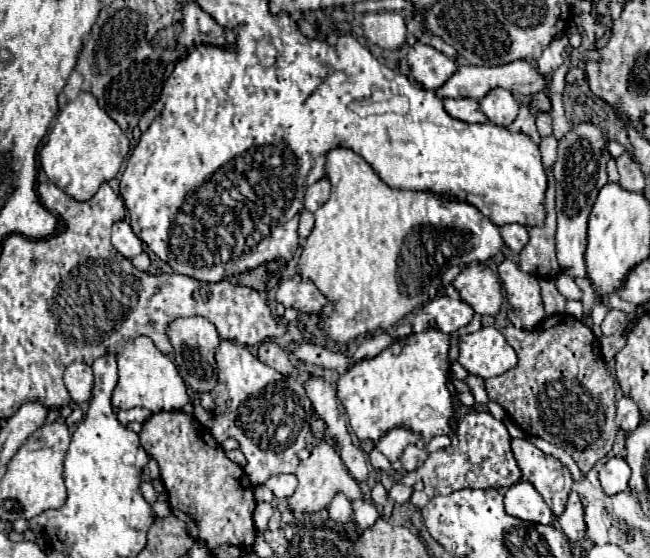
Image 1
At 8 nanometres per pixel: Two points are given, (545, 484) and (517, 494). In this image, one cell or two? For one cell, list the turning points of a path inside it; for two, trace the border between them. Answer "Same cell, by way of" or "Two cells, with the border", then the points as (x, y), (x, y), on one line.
Two cells, with the border (521, 480), (529, 481), (534, 485), (536, 491), (540, 493), (542, 499), (546, 502), (546, 505), (552, 510), (555, 518)

